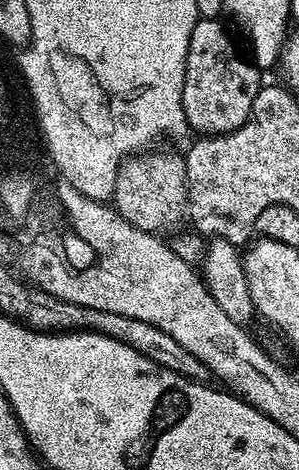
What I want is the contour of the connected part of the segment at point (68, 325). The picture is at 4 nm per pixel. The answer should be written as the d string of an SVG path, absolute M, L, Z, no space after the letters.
M36 287L36 303L34 305L38 309L35 330L49 330L58 333L80 330L97 331L99 334L112 336L114 339L128 344L144 357L160 364L164 369L176 373L183 380L206 381L211 378L211 371L206 368L204 361L192 357L192 353L188 353L188 349L184 349L184 345L180 345L180 341L168 337L168 333L164 333L164 329L156 329L156 325L148 325L148 321L136 321L136 317L124 317L124 315L76 305L76 303L58 299L38 287Z

